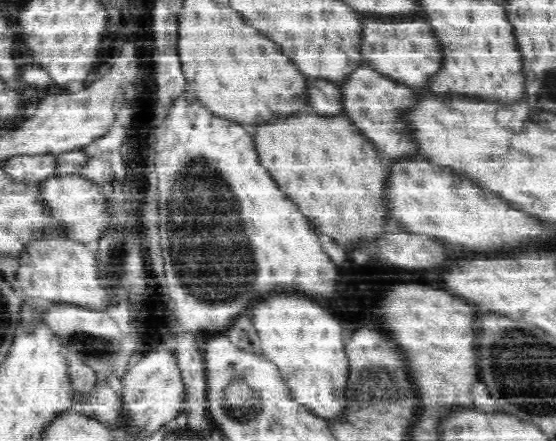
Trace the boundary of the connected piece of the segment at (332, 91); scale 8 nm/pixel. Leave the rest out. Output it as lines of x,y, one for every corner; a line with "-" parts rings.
314,83
312,85
312,97
314,97
314,113
326,115
326,117
346,117
346,96
342,87
334,83

